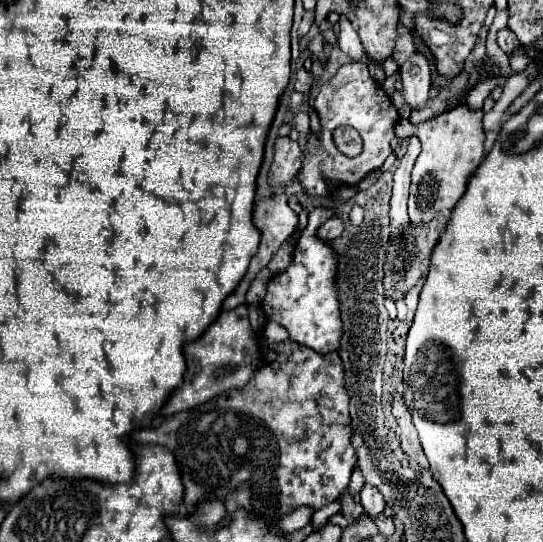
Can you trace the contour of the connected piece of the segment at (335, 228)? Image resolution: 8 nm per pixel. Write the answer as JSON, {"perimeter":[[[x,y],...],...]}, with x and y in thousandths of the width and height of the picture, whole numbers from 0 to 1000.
{"perimeter":[[[611,400],[582,426],[582,437],[597,441],[597,445],[611,445],[630,430],[630,423],[634,423],[634,408],[622,404],[622,400]]]}

